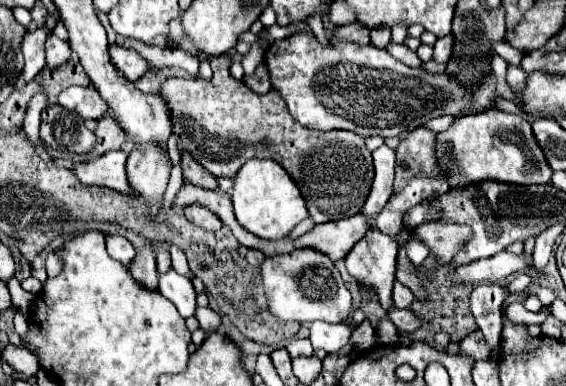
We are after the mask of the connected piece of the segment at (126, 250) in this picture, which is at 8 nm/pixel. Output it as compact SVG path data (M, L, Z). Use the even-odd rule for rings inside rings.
M108 233L106 235L106 249L108 249L108 255L112 259L120 261L122 265L128 265L134 259L134 253L136 253L134 245L118 233Z

